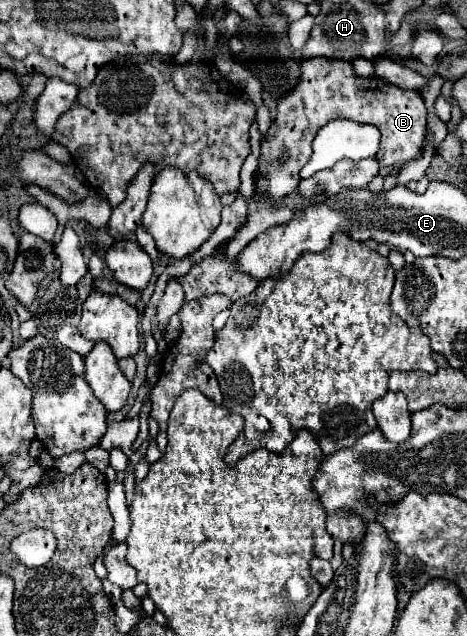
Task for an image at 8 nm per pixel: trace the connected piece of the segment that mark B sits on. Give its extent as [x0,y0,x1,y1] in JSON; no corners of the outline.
[253,56,427,200]

